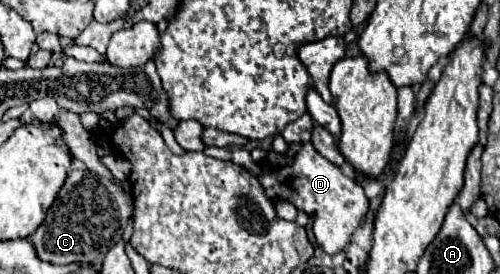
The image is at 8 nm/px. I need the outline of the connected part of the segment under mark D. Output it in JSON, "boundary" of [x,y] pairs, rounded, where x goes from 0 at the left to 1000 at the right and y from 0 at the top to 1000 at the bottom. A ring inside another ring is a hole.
{"boundary":[[[606,522],[582,602],[558,617],[526,602],[526,624],[514,639],[514,653],[542,734],[554,741],[562,726],[578,726],[598,770],[614,777],[626,799],[630,872],[638,901],[658,931],[682,916],[702,887],[706,850],[734,777],[734,719],[726,704],[726,682],[710,653],[686,639],[674,602],[646,580],[622,522]]]}

